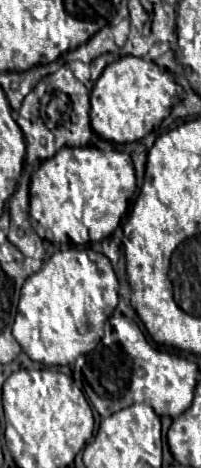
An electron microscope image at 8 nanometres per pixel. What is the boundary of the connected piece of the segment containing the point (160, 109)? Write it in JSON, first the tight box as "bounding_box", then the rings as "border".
{"bounding_box":[89,57,177,143],"border":[[[121,57],[105,67],[91,91],[89,119],[95,133],[113,143],[131,143],[151,133],[175,105],[177,84],[173,75],[149,59]]]}

